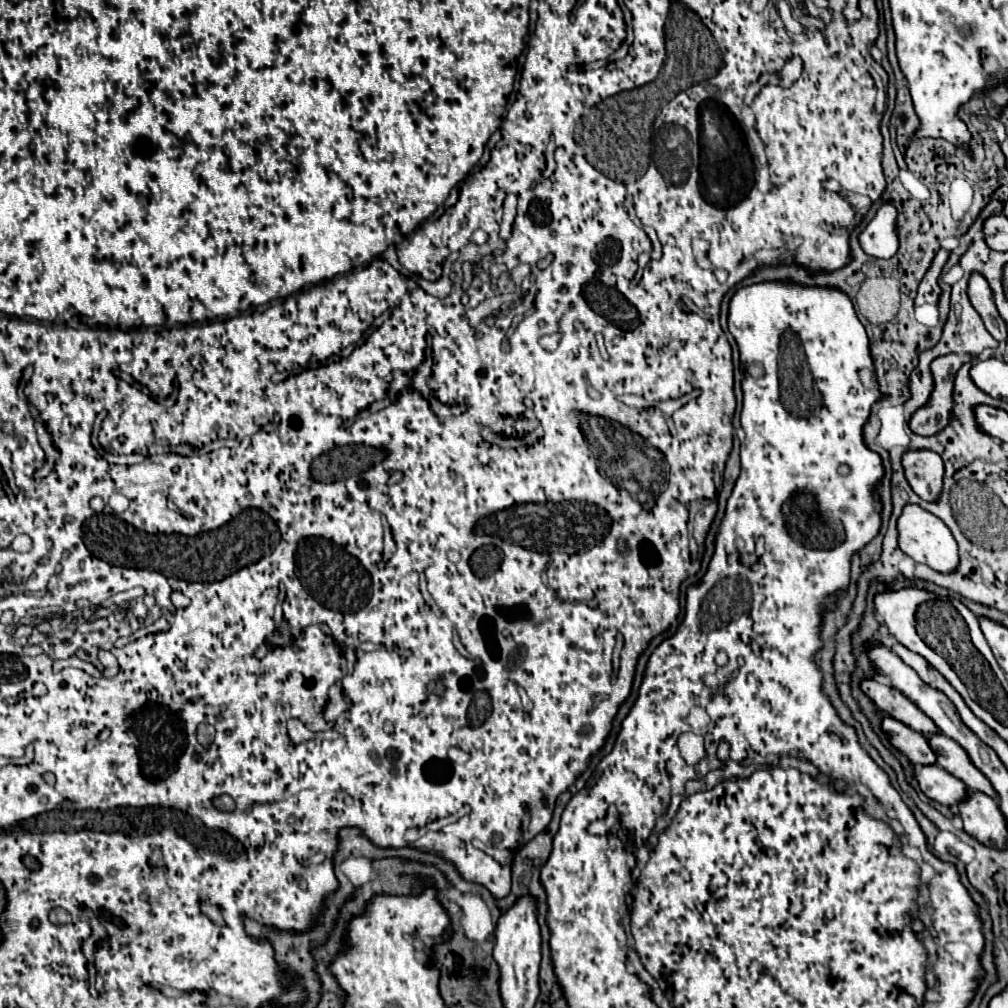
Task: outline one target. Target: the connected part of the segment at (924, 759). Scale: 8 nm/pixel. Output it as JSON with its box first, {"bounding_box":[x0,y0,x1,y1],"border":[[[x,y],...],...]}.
{"bounding_box":[882,716,936,766],"border":[[[884,716],[882,728],[888,732],[890,742],[902,754],[906,754],[914,764],[920,764],[920,766],[936,764],[936,754],[930,748],[930,742],[928,742],[928,738],[924,734],[904,726],[902,722],[898,722],[898,720],[890,718],[890,716]]]}

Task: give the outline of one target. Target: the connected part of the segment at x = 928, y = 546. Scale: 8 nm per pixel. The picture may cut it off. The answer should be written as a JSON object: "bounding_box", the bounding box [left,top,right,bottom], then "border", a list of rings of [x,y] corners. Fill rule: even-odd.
{"bounding_box":[898,504,960,574],"border":[[[908,504],[898,520],[898,532],[900,532],[898,544],[904,554],[908,554],[910,558],[914,558],[920,564],[930,566],[934,572],[942,572],[942,574],[956,572],[956,566],[960,564],[958,544],[952,538],[952,532],[948,530],[948,526],[944,526],[940,518],[936,518],[934,514],[926,512],[924,508],[916,504]]]}

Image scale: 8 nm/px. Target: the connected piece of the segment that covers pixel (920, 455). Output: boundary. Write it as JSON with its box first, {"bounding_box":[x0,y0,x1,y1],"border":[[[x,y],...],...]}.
{"bounding_box":[902,450,944,502],"border":[[[908,450],[902,464],[912,490],[926,502],[938,502],[944,478],[944,460],[930,450]]]}

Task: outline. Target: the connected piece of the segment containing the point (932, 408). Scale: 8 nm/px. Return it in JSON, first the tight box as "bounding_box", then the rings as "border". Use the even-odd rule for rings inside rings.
{"bounding_box":[910,354,974,436],"border":[[[946,354],[940,356],[932,362],[932,374],[934,374],[934,392],[930,402],[920,408],[912,420],[910,428],[912,432],[920,436],[934,436],[948,422],[952,422],[952,386],[954,386],[954,376],[960,366],[966,362],[972,362],[974,358],[970,354]],[[952,370],[952,374],[950,374]]]}

